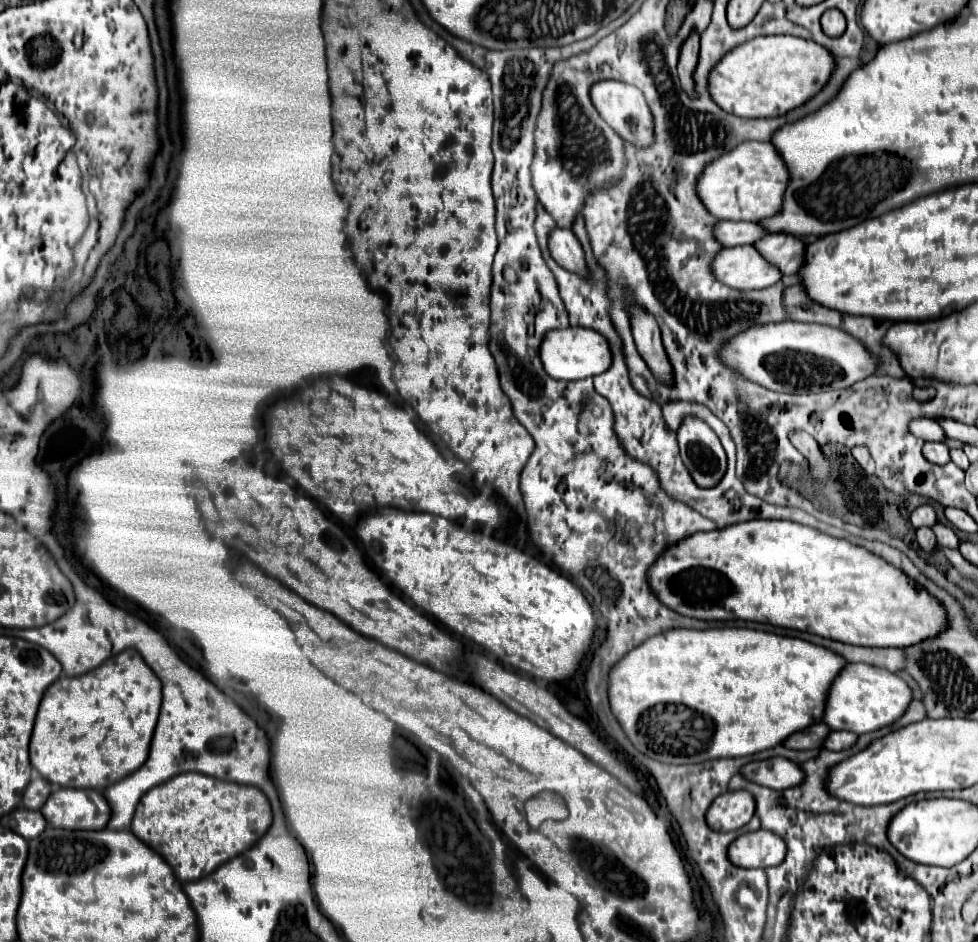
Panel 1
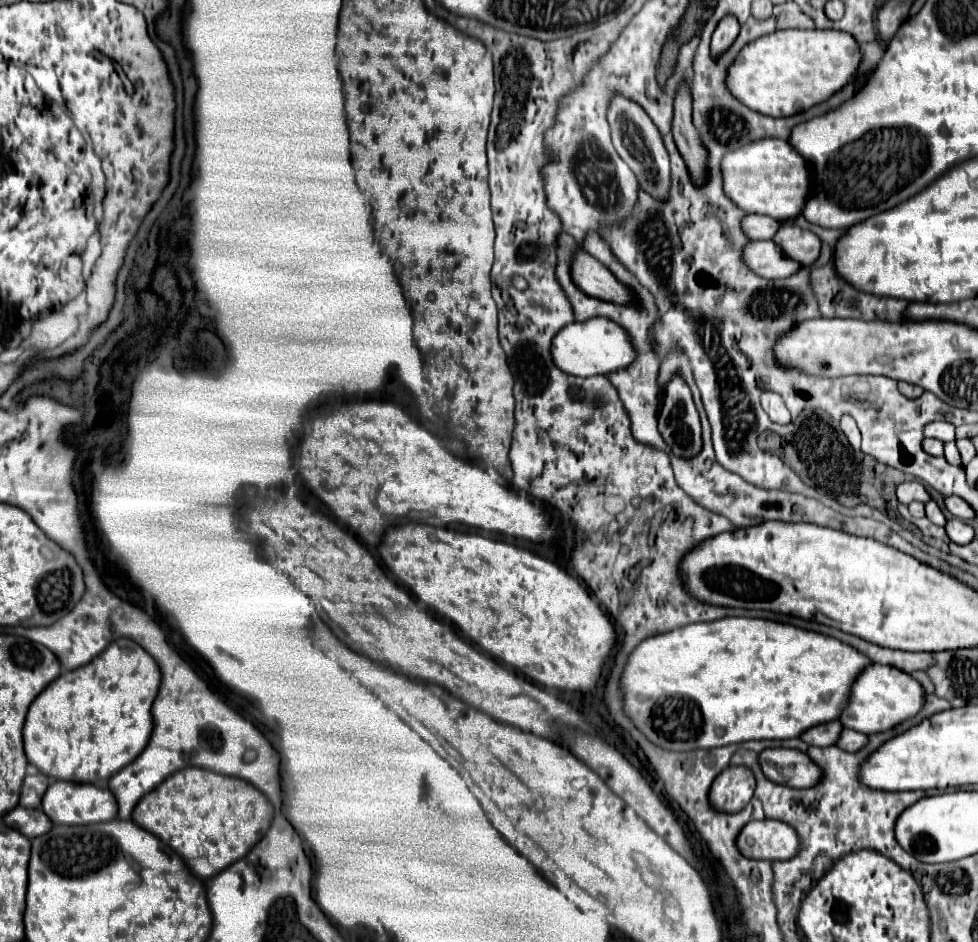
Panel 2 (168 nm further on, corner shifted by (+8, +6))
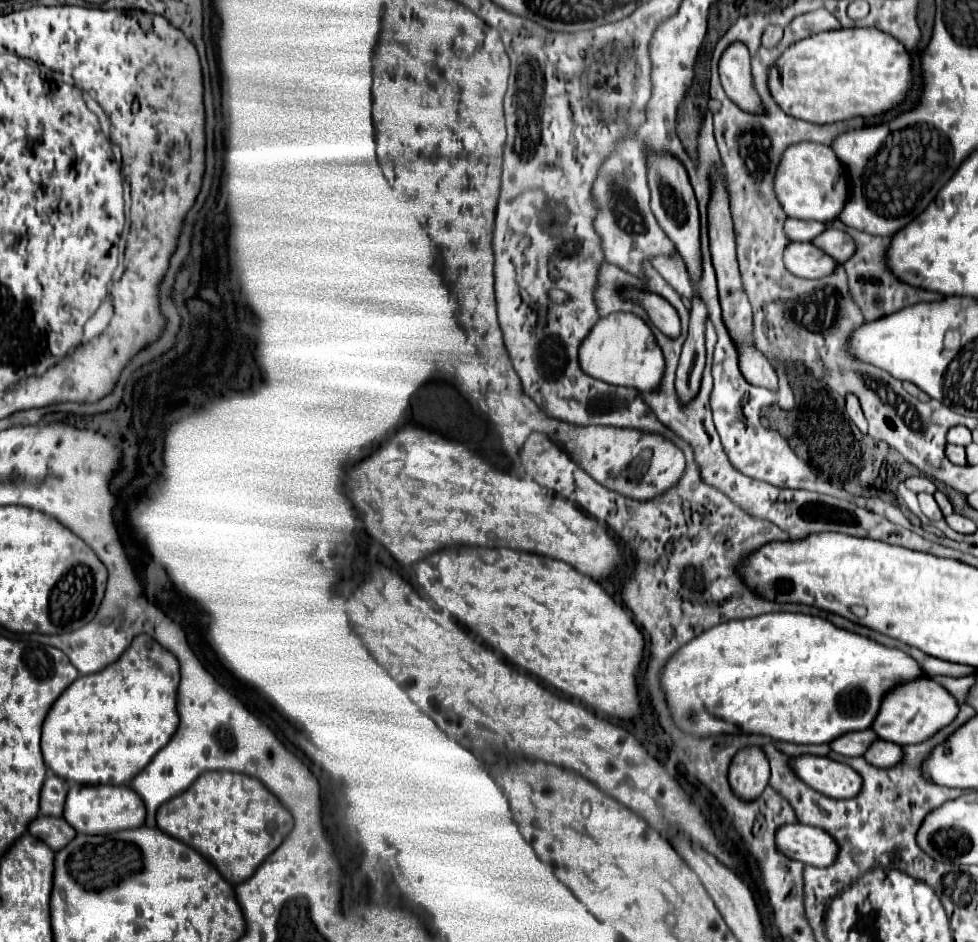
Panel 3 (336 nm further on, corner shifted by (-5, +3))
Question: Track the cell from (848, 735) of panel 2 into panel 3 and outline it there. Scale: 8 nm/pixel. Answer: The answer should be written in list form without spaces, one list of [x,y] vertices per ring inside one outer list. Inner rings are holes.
[[[875,740],[869,750],[865,752],[865,760],[873,766],[879,766],[879,768],[891,768],[895,766],[903,756],[903,750],[899,744],[893,744],[893,742],[887,742],[887,740]]]

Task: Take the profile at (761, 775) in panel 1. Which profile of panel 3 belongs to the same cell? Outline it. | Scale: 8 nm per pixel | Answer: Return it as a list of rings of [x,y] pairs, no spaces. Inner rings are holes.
[[[801,754],[791,758],[791,770],[809,788],[829,798],[853,798],[861,790],[859,774],[851,766],[831,758]]]

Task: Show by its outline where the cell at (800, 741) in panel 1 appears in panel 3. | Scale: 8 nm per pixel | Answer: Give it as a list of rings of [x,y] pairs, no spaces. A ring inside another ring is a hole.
[[[867,728],[861,732],[847,732],[843,736],[839,736],[837,740],[833,740],[829,746],[833,752],[843,754],[843,756],[863,756],[863,752],[869,748],[869,744],[877,738],[877,734]]]

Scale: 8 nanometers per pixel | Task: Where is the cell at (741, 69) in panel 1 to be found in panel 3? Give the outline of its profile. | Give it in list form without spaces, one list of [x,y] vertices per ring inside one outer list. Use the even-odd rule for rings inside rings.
[[[849,28],[849,30],[829,30],[807,36],[791,44],[767,72],[767,84],[773,100],[779,108],[799,120],[829,124],[837,120],[849,120],[855,116],[871,118],[879,116],[907,96],[911,86],[911,58],[901,42],[877,28]]]

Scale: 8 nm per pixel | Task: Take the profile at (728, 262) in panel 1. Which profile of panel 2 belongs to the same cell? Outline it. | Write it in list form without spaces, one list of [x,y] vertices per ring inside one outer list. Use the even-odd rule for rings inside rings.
[[[774,241],[748,243],[744,249],[744,261],[748,261],[748,267],[752,267],[754,273],[768,279],[786,279],[802,267],[798,261],[786,257]]]

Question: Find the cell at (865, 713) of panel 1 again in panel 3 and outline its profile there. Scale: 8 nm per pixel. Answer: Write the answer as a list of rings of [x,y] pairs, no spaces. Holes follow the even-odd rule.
[[[919,676],[911,682],[893,686],[883,696],[881,708],[879,708],[871,728],[883,740],[893,740],[895,744],[901,744],[901,746],[917,744],[917,742],[923,742],[923,740],[931,738],[937,730],[941,730],[943,726],[953,722],[957,712],[959,712],[959,706],[955,702],[955,698],[943,686],[939,686],[931,678]]]

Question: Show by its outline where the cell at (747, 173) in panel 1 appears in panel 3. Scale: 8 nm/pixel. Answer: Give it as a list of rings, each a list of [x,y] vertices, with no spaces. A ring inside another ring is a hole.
[[[815,142],[793,144],[783,152],[773,176],[773,190],[785,214],[799,220],[833,222],[847,200],[847,182],[841,162],[829,146]]]

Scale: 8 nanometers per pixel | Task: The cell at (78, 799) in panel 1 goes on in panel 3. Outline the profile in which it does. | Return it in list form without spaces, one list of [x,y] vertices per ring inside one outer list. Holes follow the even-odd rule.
[[[73,784],[67,800],[63,818],[77,830],[89,834],[111,834],[121,828],[137,828],[145,822],[145,806],[141,798],[129,786],[83,786]]]

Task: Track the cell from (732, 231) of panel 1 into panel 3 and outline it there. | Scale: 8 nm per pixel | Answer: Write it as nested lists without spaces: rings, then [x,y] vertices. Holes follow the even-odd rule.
[[[795,218],[785,220],[785,236],[789,236],[789,240],[795,240],[795,242],[811,242],[823,230],[825,230],[823,222],[795,220]]]

